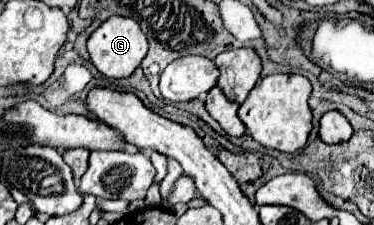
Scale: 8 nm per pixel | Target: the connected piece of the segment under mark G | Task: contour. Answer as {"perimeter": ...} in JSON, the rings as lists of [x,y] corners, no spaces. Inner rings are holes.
{"perimeter":[[[111,16],[91,34],[87,50],[89,50],[89,62],[99,70],[99,74],[103,74],[109,80],[121,80],[129,78],[141,64],[141,60],[147,56],[147,38],[135,20],[123,16]]]}

